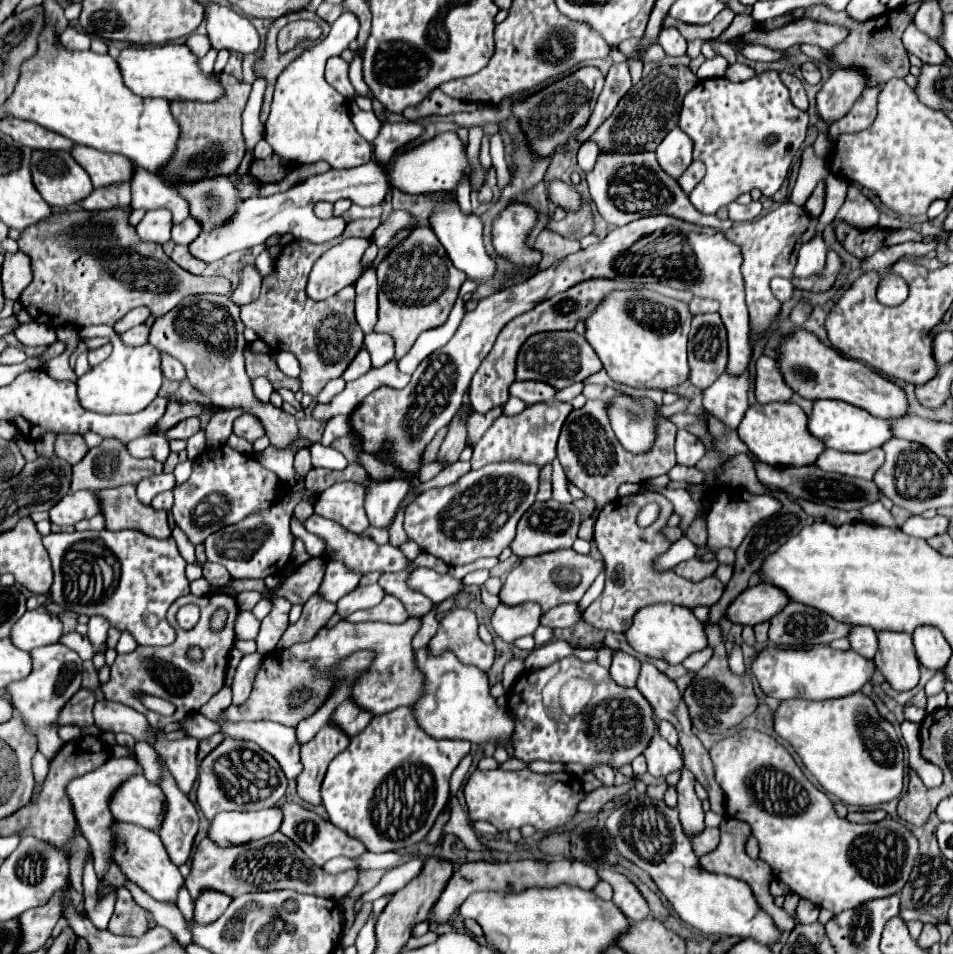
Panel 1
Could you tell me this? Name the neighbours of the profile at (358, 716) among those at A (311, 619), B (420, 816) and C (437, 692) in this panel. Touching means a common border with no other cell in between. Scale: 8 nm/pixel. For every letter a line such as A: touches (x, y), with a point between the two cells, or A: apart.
A: apart
B: touches (363, 729)
C: apart

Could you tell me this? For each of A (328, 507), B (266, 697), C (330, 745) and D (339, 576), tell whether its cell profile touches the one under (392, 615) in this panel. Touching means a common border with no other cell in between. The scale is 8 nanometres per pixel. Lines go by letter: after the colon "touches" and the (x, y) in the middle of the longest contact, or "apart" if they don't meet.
A: apart
B: touches (375, 621)
C: apart
D: apart

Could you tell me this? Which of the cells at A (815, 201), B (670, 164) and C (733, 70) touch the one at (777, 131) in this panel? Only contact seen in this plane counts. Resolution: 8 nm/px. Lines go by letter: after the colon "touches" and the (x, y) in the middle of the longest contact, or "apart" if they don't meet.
A: apart
B: touches (689, 138)
C: touches (737, 81)

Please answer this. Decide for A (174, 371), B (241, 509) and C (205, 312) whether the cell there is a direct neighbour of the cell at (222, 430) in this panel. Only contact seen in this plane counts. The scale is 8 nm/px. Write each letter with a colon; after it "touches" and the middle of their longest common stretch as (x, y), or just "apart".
A: apart
B: touches (215, 448)
C: touches (231, 407)

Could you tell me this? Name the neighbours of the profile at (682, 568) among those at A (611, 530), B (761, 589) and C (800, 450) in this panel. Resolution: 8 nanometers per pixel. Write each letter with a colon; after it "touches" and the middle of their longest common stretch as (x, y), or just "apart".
A: touches (689, 579)
B: apart
C: apart

